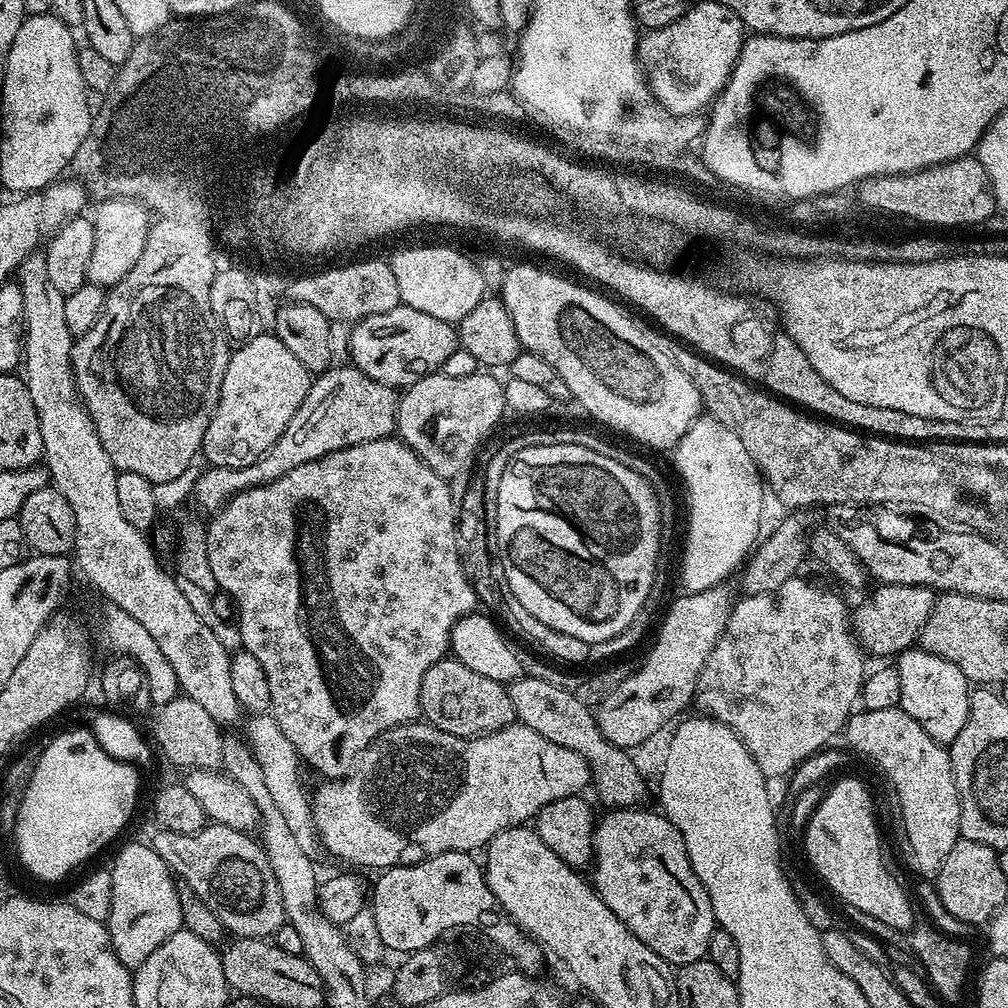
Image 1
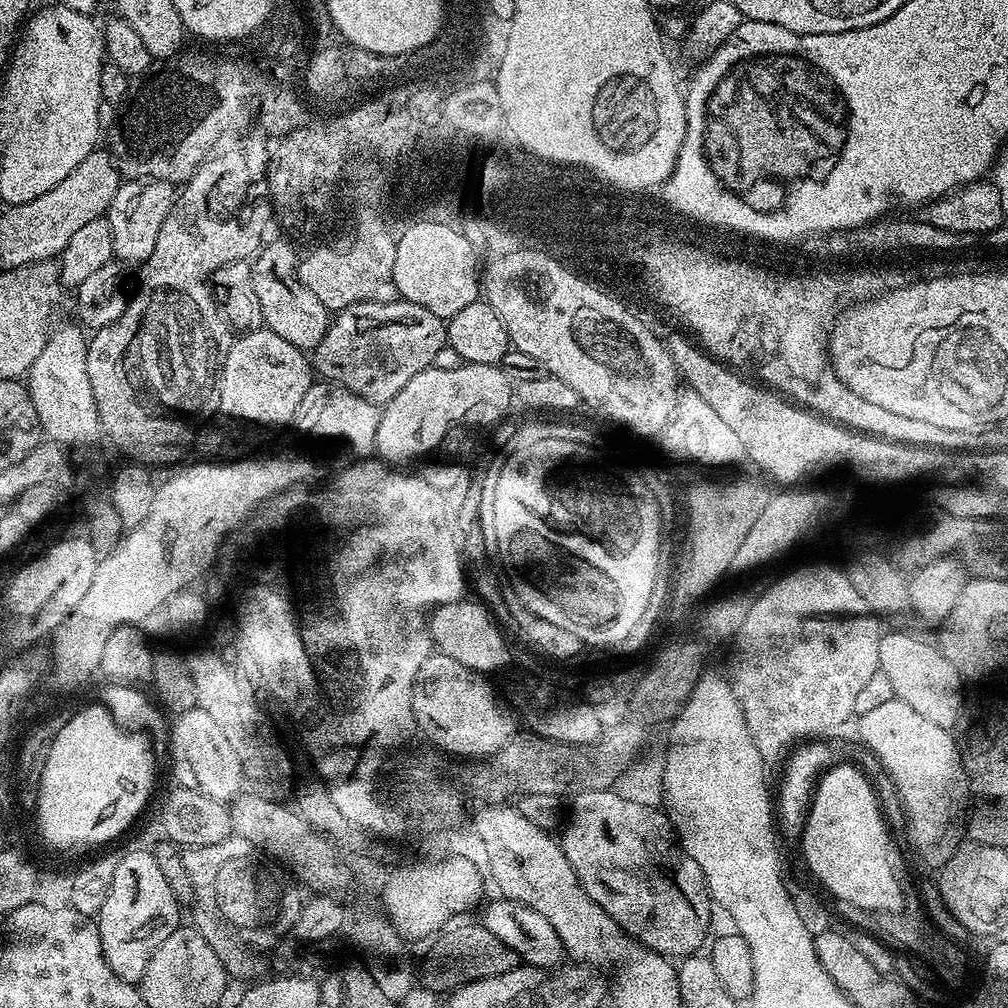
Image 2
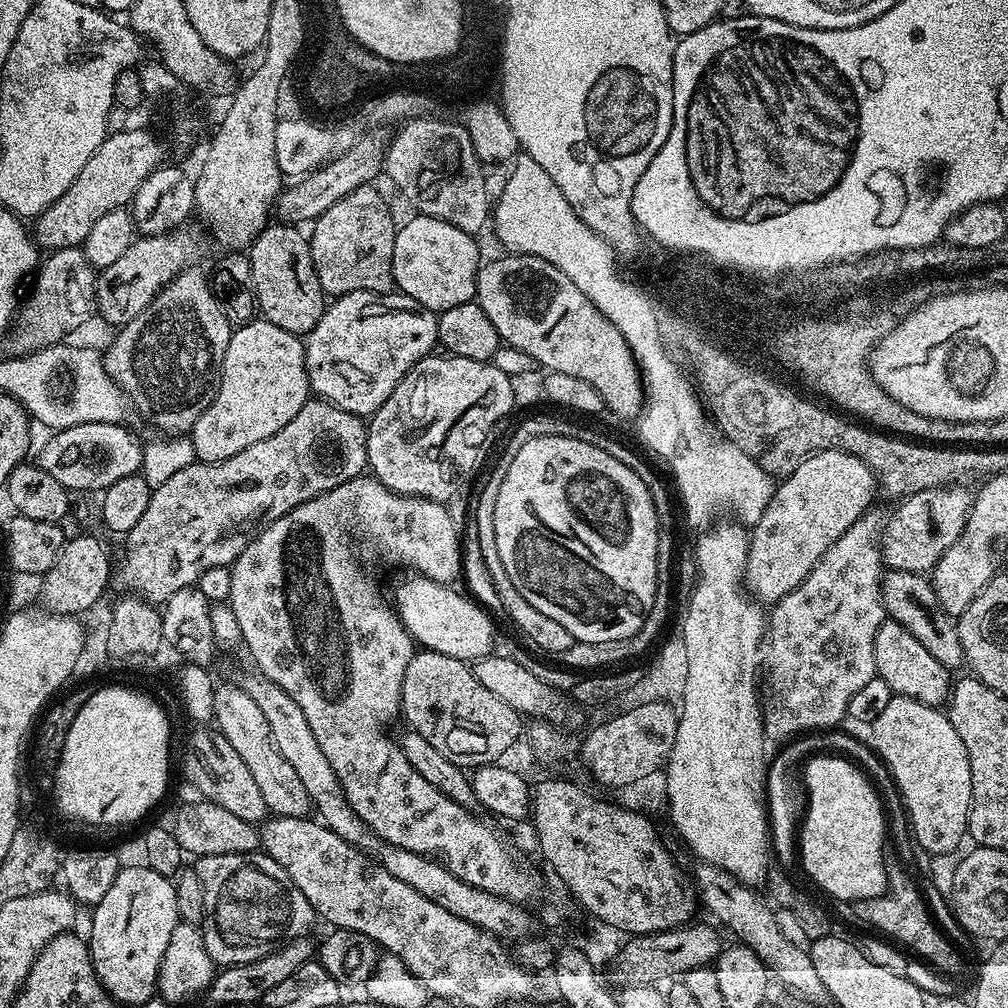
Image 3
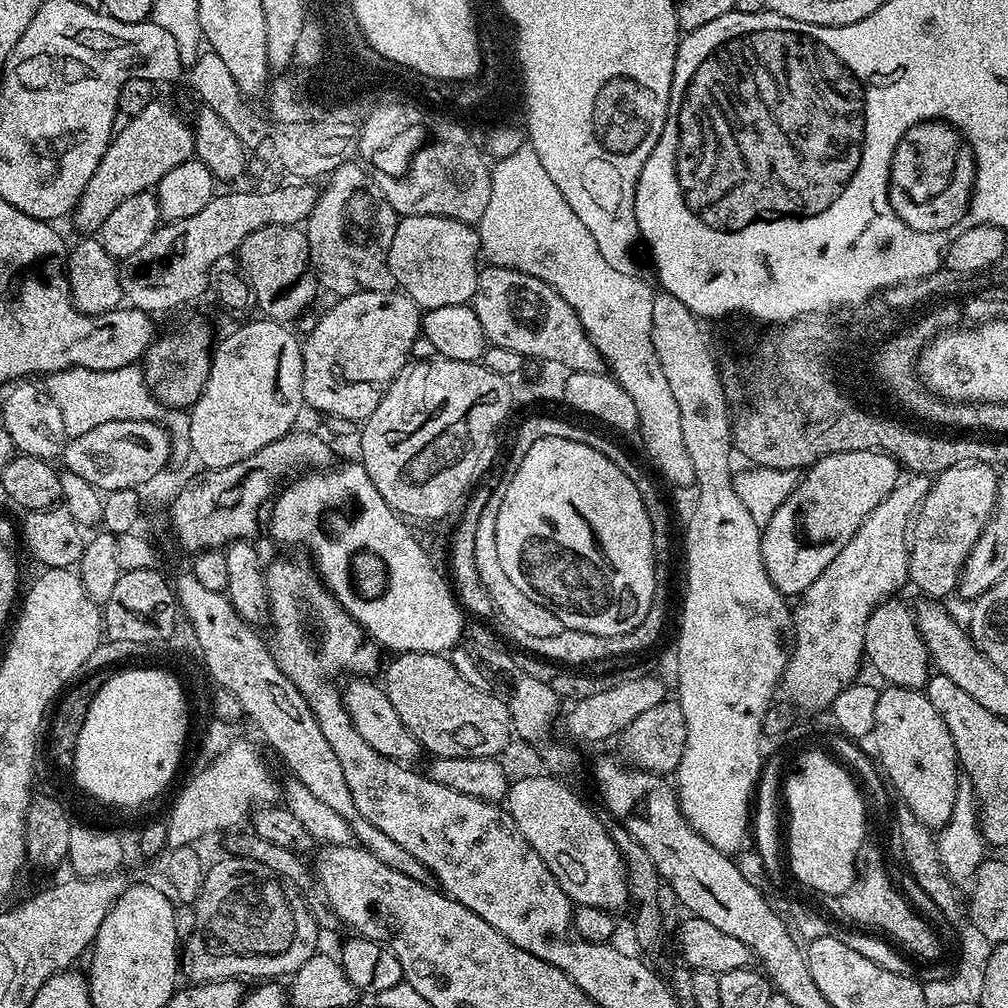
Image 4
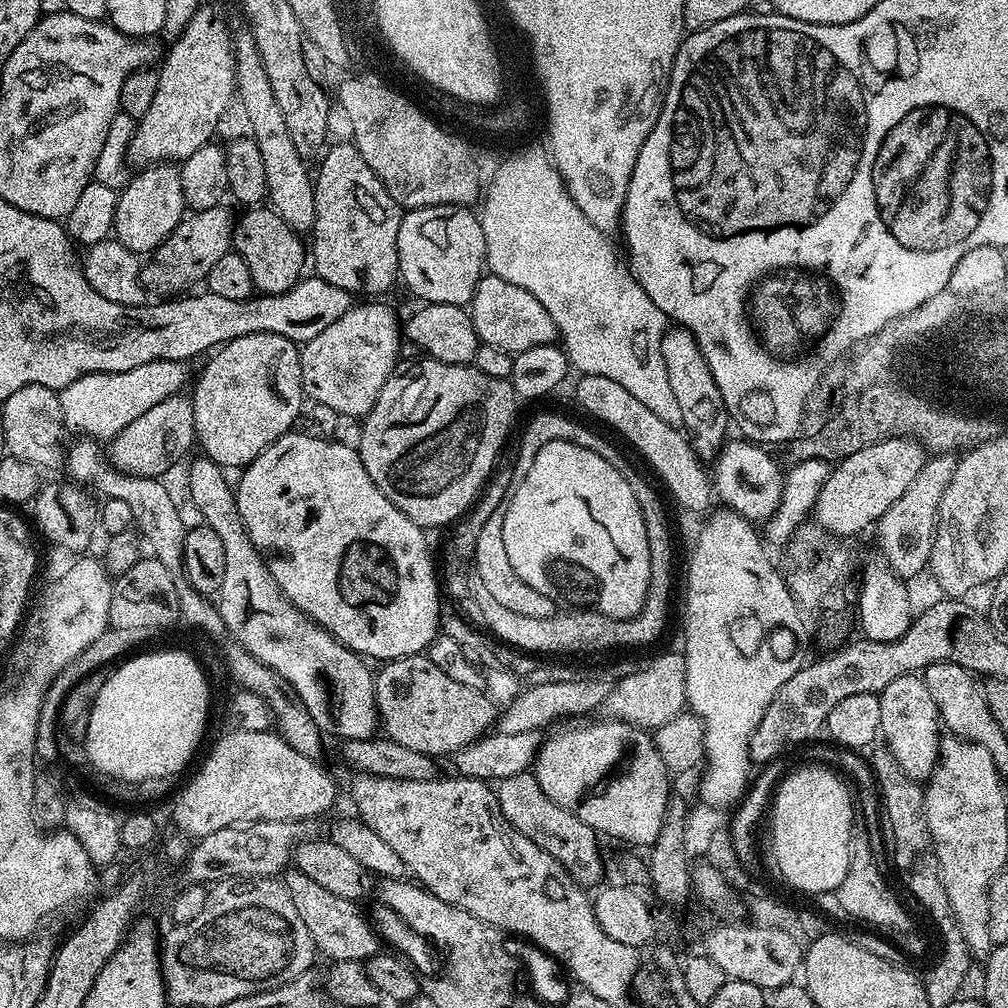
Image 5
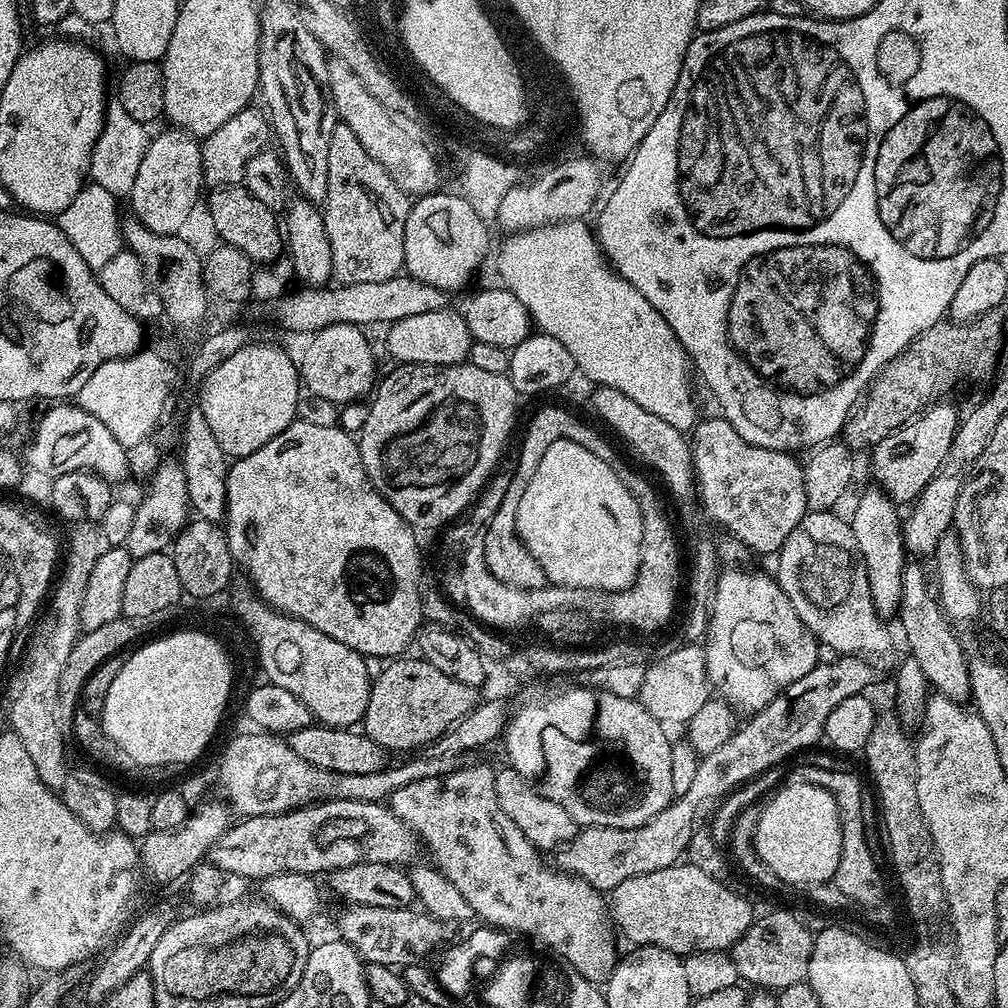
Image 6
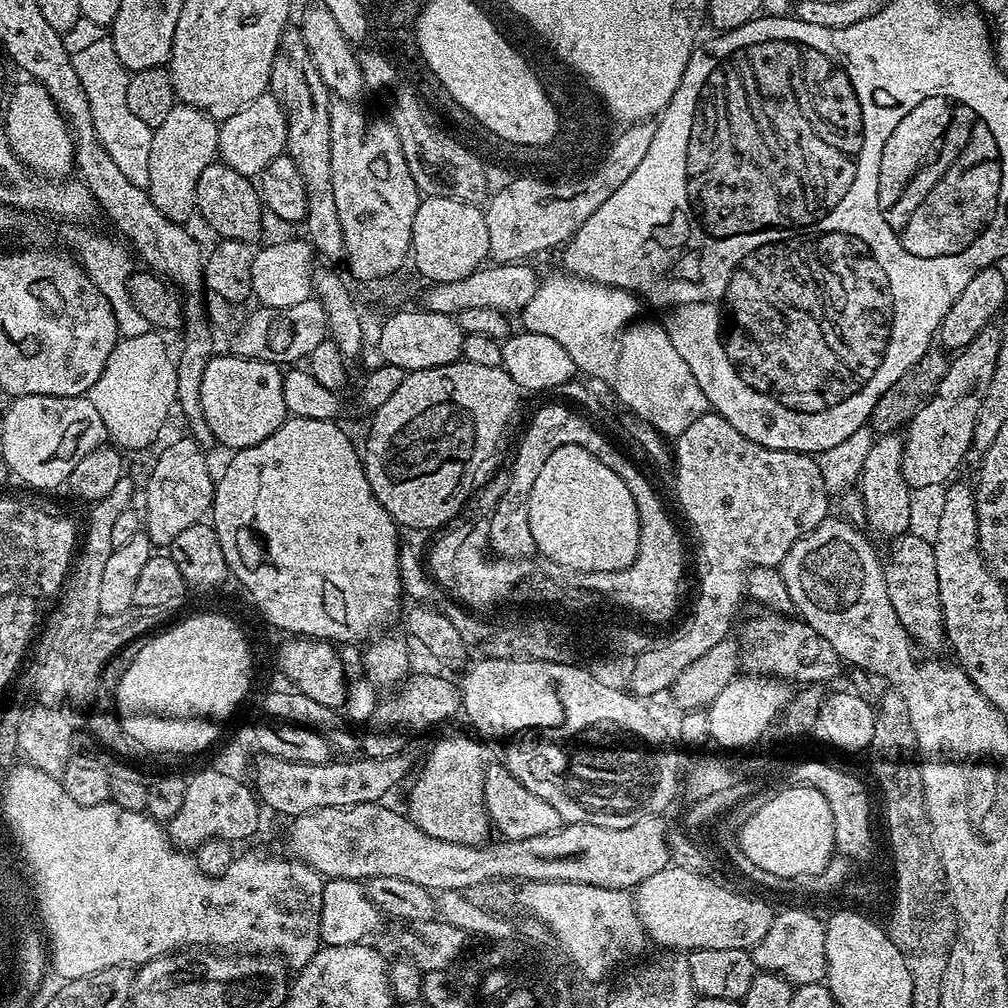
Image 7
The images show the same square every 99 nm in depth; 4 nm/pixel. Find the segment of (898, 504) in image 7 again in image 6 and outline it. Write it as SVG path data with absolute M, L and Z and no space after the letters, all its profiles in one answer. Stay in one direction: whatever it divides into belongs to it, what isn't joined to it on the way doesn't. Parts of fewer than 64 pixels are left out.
M871 487L857 498L856 509L853 510L852 516L850 515L850 523L854 530L854 542L858 542L858 550L866 566L866 578L870 582L874 606L879 610L881 617L889 618L888 616L895 617L899 613L902 598L902 574L906 563L902 512L879 487Z

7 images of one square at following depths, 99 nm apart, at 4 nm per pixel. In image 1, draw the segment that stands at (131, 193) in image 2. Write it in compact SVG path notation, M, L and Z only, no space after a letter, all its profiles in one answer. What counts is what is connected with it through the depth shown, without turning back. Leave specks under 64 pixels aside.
M109 198L99 201L95 206L96 216L91 217L94 226L94 254L90 254L87 283L99 284L108 290L126 278L130 270L134 270L134 262L138 262L146 246L150 212L140 201L127 198Z

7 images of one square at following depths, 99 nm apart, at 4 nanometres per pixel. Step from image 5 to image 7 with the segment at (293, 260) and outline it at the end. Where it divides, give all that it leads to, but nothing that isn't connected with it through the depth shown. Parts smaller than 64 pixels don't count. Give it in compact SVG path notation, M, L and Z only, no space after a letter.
M214 162L206 166L206 170L202 170L202 178L198 178L196 191L196 212L217 232L217 237L249 242L261 239L266 209L257 185L226 163Z

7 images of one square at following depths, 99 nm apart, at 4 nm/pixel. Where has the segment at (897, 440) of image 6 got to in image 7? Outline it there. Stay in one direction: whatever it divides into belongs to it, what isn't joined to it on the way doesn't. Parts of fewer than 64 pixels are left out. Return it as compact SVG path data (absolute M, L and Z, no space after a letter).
M999 323L988 324L978 330L978 338L974 338L974 342L959 349L951 357L946 374L942 382L938 382L936 392L906 425L902 436L902 474L909 488L939 489L947 485L955 477L952 475L959 470L964 455L969 455L978 422L978 410L982 410L982 398L986 398L990 378L994 378L994 366L998 366L998 350L1002 350L1000 330Z

